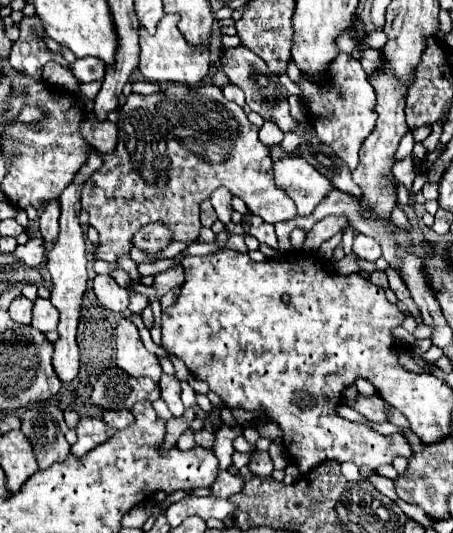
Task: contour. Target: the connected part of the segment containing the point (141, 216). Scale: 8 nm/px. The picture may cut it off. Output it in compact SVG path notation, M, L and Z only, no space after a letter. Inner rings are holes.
M163 85L159 93L141 95L131 93L119 111L119 135L113 157L105 157L105 165L93 173L81 193L81 205L89 213L89 225L99 231L99 243L93 251L95 259L117 261L129 255L133 247L133 235L155 221L165 221L173 231L174 239L190 246L197 241L201 221L199 207L211 199L211 193L219 187L227 187L233 195L241 197L249 209L267 223L289 221L297 217L297 207L283 189L275 185L273 163L269 149L259 141L259 127L249 123L245 111L227 101L221 87L215 85Z

